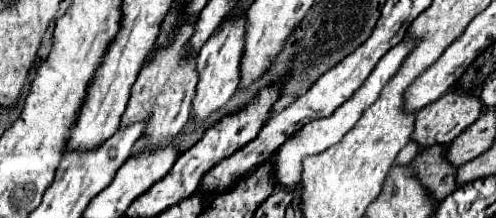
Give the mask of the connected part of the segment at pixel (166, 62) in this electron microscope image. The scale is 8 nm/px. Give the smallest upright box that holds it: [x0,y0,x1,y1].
[119,21,197,155]

